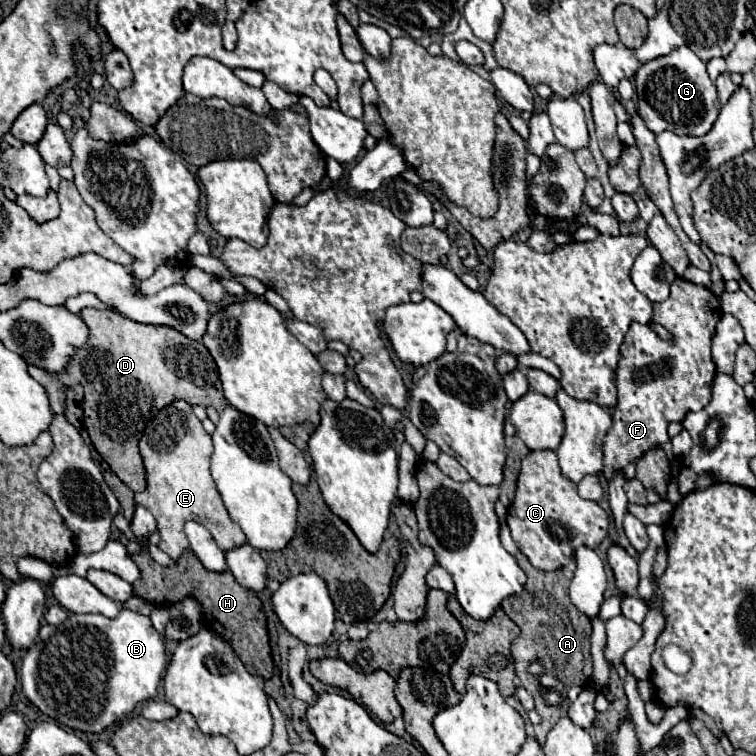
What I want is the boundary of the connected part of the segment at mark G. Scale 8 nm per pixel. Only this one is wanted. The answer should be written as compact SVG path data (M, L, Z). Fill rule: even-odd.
M685 45L641 65L635 75L635 87L639 115L655 135L663 131L675 135L705 135L721 111L717 89L707 75L705 63Z

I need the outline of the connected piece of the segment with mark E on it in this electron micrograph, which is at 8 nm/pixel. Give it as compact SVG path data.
M173 401L149 421L139 441L139 451L147 469L147 491L135 493L135 503L153 513L161 533L161 541L157 545L161 551L165 551L173 561L181 557L181 551L189 547L183 533L183 523L189 519L205 525L211 531L217 547L223 551L241 547L245 543L245 533L237 523L231 521L209 473L213 453L211 435L203 429L187 401Z

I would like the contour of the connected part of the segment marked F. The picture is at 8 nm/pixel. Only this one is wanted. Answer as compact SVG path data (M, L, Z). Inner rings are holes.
M677 277L669 299L653 303L651 321L633 323L629 327L621 345L621 359L617 367L619 397L613 409L613 427L603 439L603 475L607 481L649 449L667 443L669 423L681 423L689 411L699 411L709 403L713 377L717 373L711 357L711 345L719 319L719 299L709 289ZM653 323L663 325L673 335L673 341L663 341L653 331Z

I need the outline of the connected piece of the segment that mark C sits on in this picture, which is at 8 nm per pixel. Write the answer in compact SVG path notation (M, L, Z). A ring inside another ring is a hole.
M531 451L521 463L515 499L507 509L507 525L533 567L555 571L565 567L579 547L597 547L607 537L609 517L595 501L577 495L577 485L561 475L553 451Z

